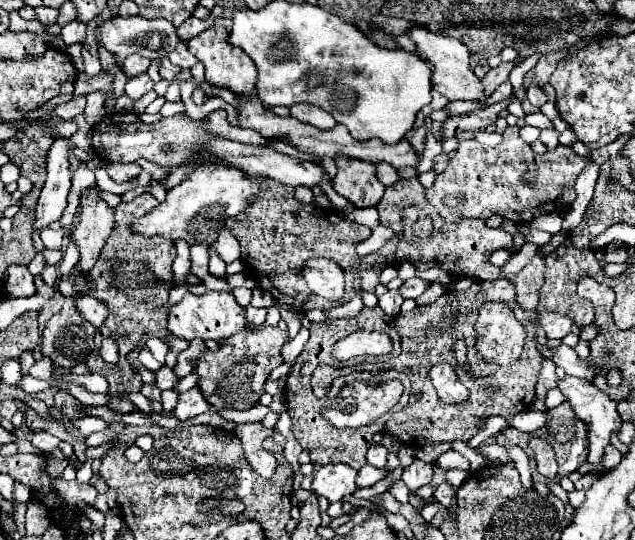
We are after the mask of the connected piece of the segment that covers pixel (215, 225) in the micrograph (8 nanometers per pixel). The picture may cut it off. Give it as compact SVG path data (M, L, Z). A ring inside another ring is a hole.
M204 164L196 168L182 184L168 190L166 202L154 208L150 214L138 218L132 230L142 236L164 236L172 242L180 238L188 244L210 244L216 240L226 218L246 212L246 208L252 204L252 198L262 190L260 182L262 178L248 178L238 168L228 168L224 164Z

